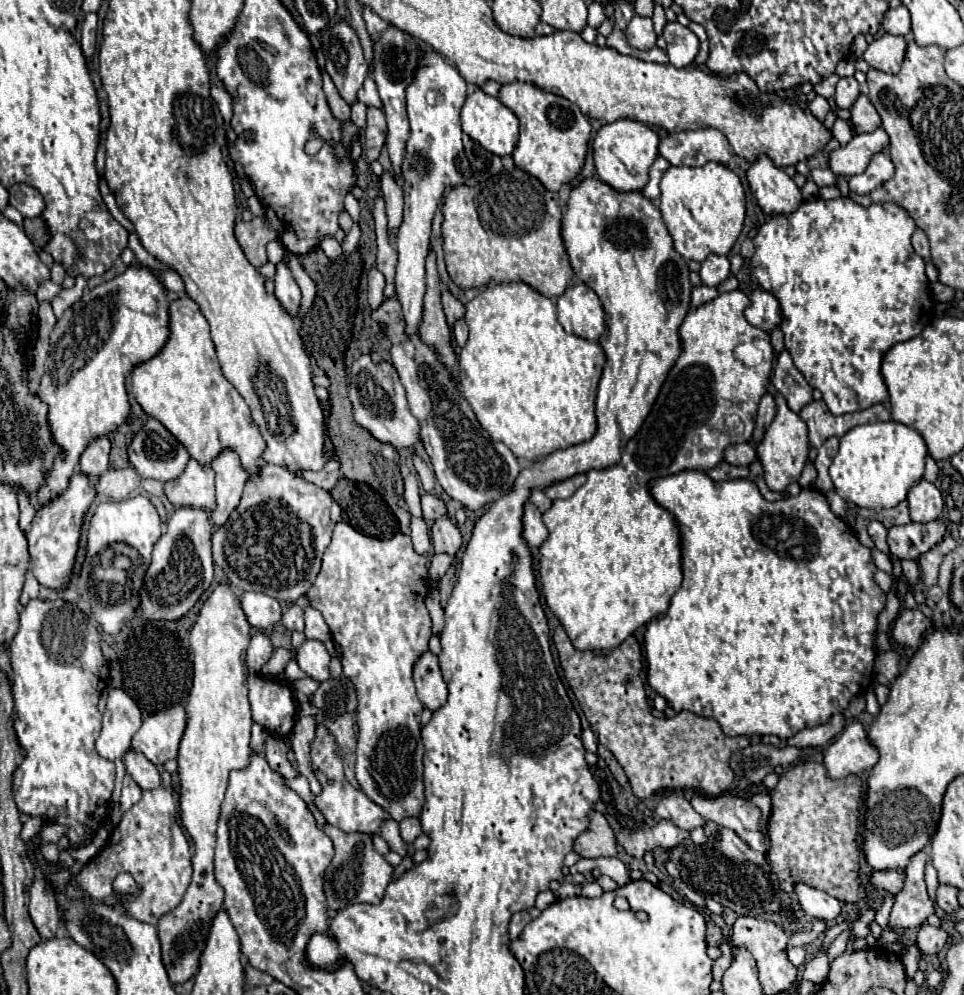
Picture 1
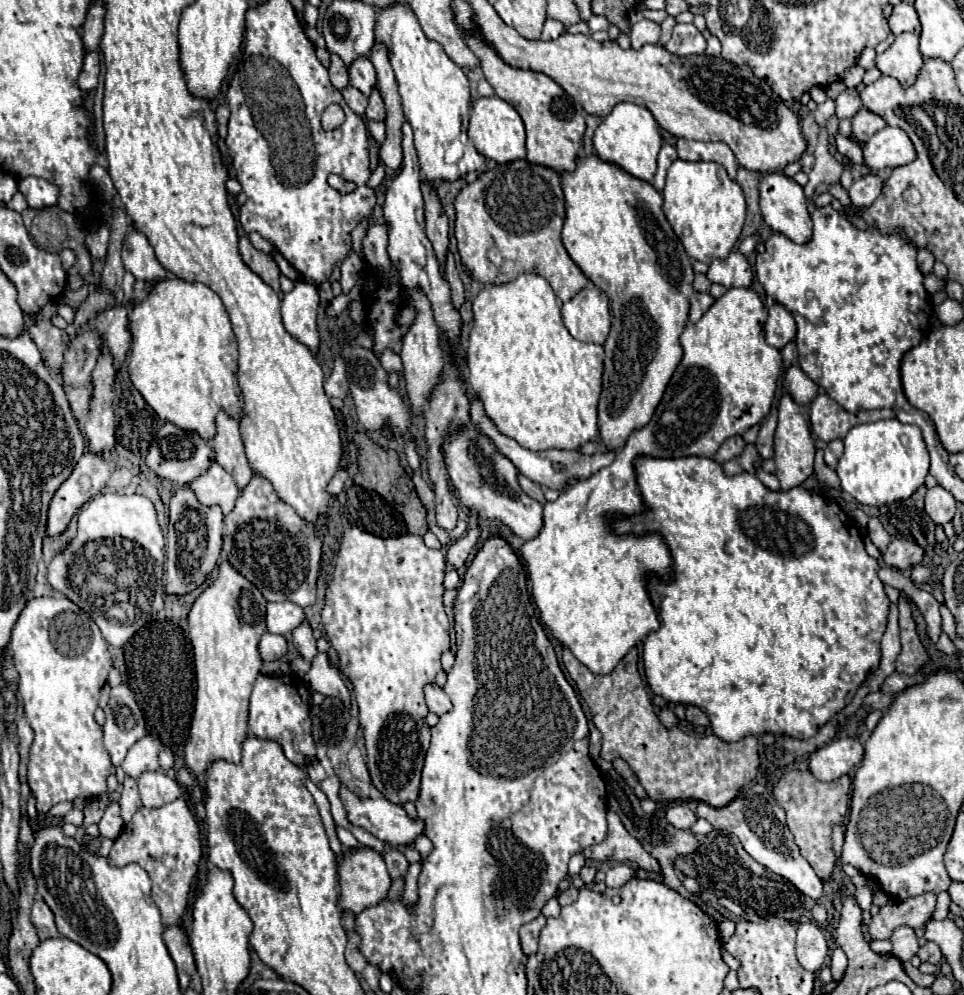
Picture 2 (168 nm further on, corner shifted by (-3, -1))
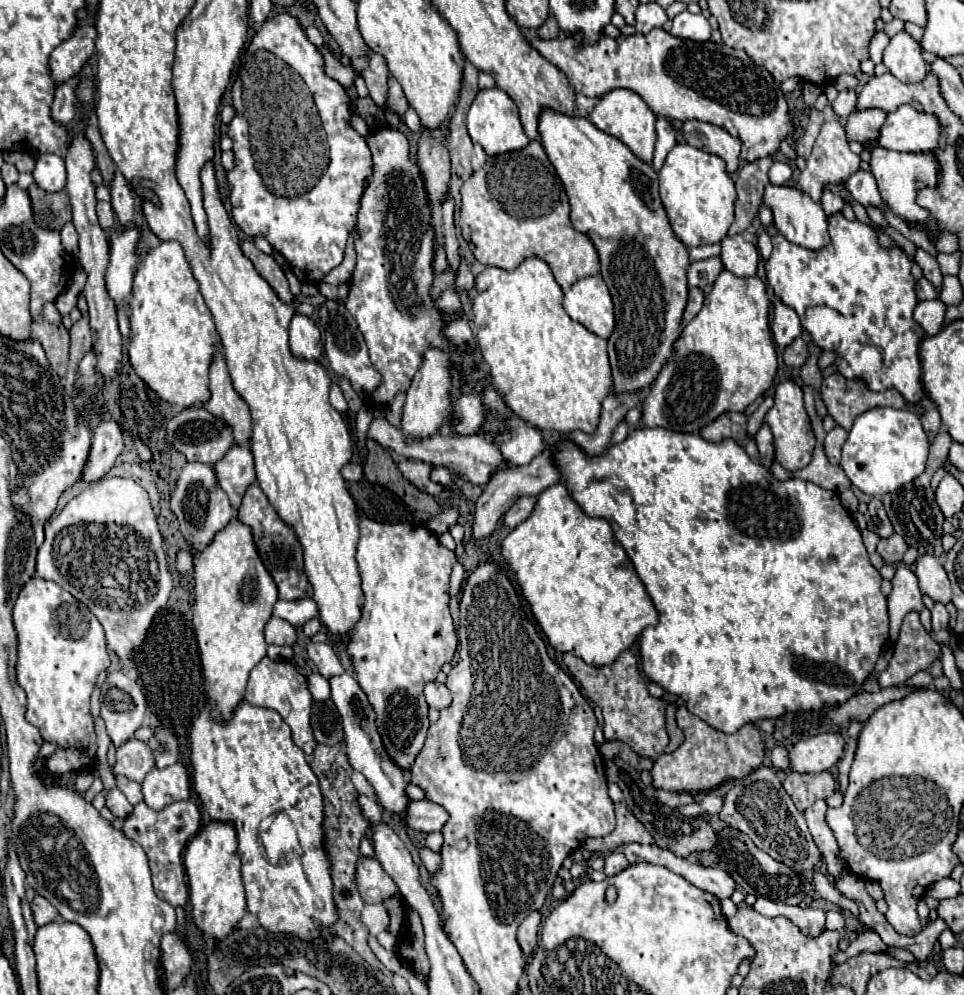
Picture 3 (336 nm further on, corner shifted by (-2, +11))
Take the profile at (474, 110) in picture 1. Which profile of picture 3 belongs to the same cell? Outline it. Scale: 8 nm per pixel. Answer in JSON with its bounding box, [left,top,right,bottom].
[467,88,529,156]

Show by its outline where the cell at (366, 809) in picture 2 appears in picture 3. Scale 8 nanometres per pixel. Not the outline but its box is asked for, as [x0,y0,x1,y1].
[403,800,447,832]

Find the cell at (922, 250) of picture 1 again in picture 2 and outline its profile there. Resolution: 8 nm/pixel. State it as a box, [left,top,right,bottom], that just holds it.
[918,250,934,276]

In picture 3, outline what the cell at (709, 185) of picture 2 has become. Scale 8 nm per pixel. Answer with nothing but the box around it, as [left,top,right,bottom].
[659,144,737,248]

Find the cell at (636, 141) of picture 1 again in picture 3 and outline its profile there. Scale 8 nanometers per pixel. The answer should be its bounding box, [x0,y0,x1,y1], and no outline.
[589,88,655,164]

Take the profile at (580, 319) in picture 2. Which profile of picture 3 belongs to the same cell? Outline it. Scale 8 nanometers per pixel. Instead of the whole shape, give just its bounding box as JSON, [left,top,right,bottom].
[563,274,615,338]

